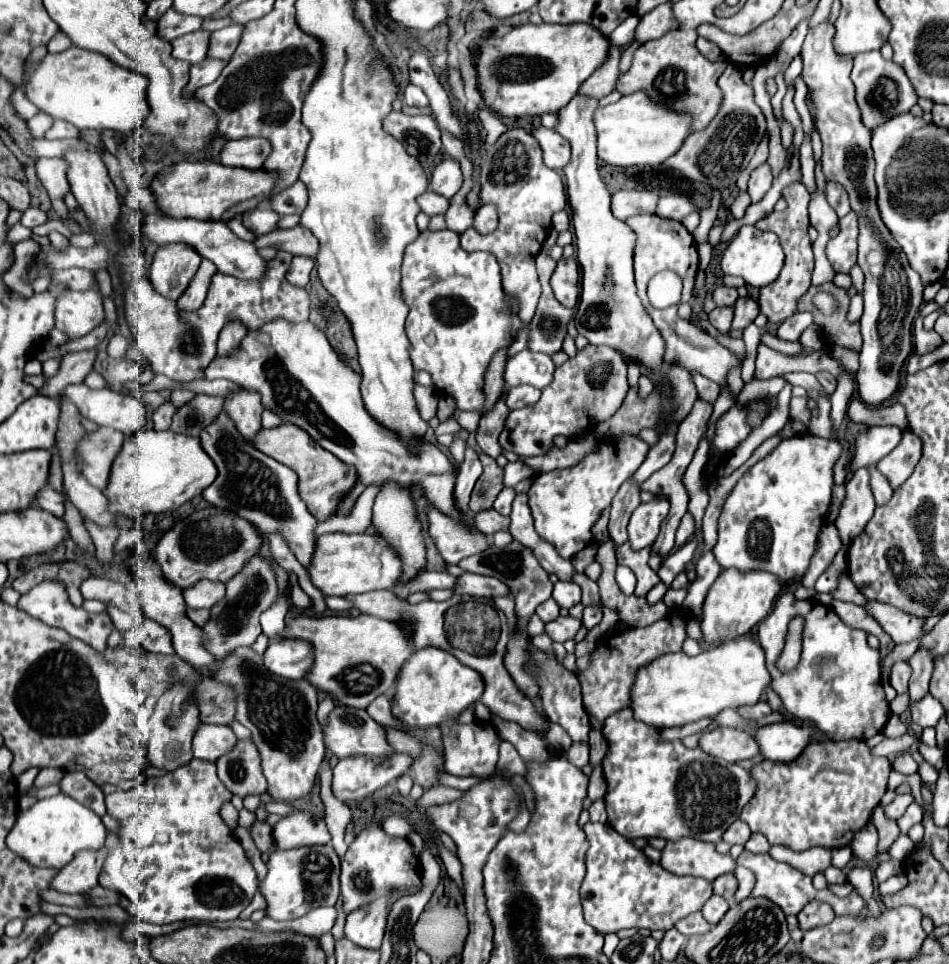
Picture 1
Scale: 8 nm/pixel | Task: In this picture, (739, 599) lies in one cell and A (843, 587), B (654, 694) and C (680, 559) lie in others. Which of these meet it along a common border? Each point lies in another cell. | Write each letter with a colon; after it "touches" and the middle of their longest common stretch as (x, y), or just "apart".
A: apart
B: touches (738, 637)
C: apart

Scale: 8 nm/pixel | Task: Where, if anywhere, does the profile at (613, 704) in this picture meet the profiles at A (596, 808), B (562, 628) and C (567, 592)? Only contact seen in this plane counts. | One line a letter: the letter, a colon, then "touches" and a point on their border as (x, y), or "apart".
A: apart
B: apart
C: apart

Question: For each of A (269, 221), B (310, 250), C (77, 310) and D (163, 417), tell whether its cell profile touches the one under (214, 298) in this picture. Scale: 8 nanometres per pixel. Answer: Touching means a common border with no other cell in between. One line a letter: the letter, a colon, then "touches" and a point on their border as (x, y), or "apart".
A: apart
B: touches (286, 251)
C: apart
D: apart

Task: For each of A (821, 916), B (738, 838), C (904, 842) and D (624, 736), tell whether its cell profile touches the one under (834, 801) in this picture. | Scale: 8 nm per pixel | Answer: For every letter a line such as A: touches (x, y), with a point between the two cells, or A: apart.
A: apart
B: touches (746, 823)
C: apart
D: touches (752, 794)

